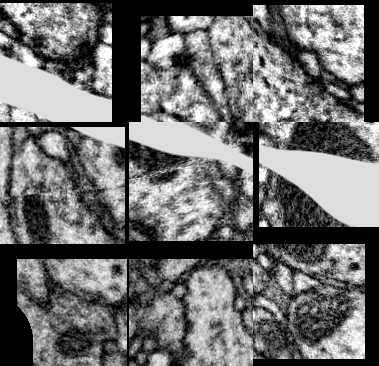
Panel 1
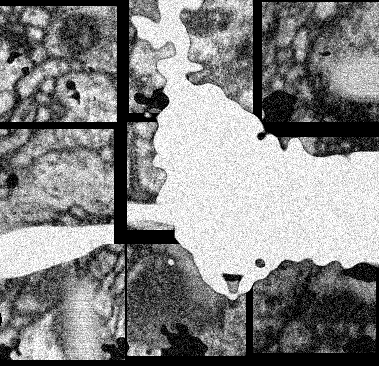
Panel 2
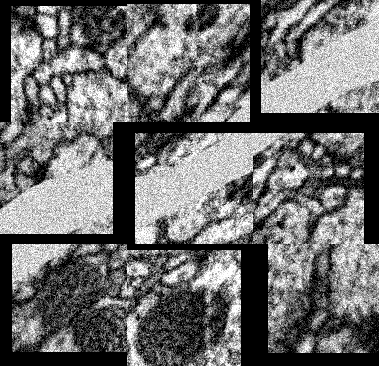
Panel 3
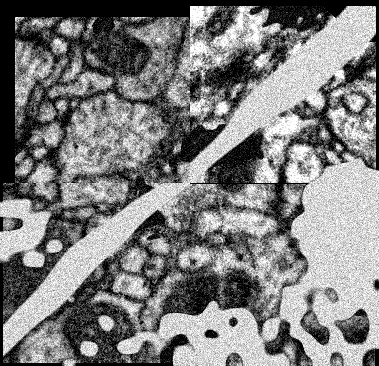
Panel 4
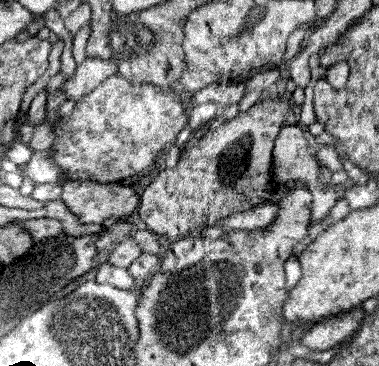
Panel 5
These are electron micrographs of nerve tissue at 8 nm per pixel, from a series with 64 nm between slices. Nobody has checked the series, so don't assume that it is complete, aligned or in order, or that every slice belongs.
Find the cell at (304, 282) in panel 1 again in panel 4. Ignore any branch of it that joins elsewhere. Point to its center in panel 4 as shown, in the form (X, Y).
(136, 287)

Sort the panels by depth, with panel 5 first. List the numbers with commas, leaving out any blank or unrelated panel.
5, 4, 3, 2, 1

